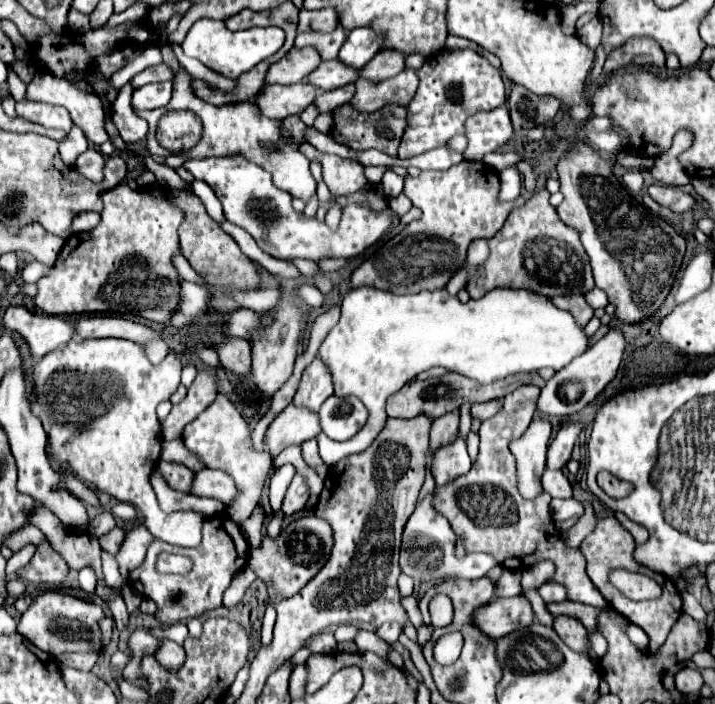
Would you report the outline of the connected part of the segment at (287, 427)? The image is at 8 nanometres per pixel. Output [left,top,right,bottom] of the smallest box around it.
[267,404,321,456]

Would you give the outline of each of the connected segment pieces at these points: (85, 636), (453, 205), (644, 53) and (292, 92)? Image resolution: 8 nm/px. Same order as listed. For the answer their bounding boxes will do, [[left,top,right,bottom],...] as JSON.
[[17,592,103,656],[351,160,525,294],[603,36,665,72],[257,82,317,120]]

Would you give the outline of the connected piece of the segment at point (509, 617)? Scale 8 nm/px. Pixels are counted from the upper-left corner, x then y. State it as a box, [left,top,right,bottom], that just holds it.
[477,594,537,638]

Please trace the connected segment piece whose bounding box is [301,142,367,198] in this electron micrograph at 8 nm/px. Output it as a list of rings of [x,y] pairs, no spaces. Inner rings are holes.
[[[307,142],[301,144],[301,152],[309,156],[311,160],[319,160],[323,166],[323,182],[331,190],[335,198],[339,196],[349,196],[359,192],[359,186],[367,184],[367,178],[363,174],[363,168],[351,160],[333,156],[333,154],[319,154],[313,146]]]

